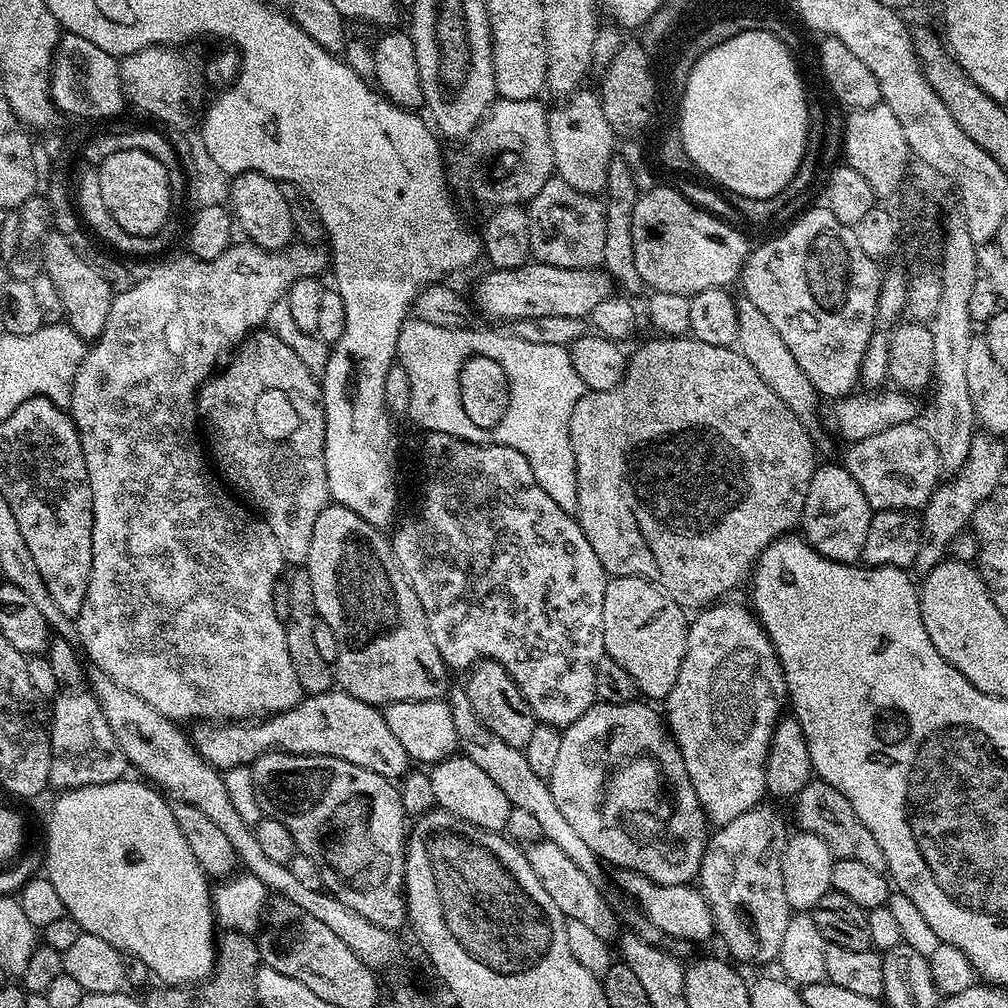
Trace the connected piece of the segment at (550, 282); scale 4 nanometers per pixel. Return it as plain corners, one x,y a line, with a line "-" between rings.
529,262
520,268
488,270
470,295
471,303
492,320
521,320
522,318
591,317
594,306
602,298
613,295
614,281
603,267
566,270
562,266
546,266

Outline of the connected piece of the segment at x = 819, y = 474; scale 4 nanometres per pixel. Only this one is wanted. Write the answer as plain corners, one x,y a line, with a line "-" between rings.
821,463
817,467
814,478
810,478
810,490
806,490
806,506
800,515
798,528
804,541
818,554
822,554
828,560
833,560
839,564
856,564
864,555
866,530
870,530
873,511
866,502
866,494
862,494
862,486
858,486
858,482
854,482
854,478
850,478
843,463

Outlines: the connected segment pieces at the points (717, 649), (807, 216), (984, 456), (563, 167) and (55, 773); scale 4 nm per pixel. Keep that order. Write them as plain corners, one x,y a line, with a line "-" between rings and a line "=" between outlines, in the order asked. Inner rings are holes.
717,602
703,610
697,611
693,615
696,617
691,617
688,625
686,654
682,658
682,666
678,670
678,680
674,682
674,688
670,690
670,694
666,697
666,705
668,704
668,712
666,711
668,731
671,732
678,750
682,754
682,762
686,762
686,774
690,774
690,782
698,794
698,802
702,806
705,816
716,826
726,822
734,822
734,818
738,818
738,814
746,814
746,810
757,807
763,801
760,799
765,799
768,787
766,786
766,770
764,767
768,757
768,747
772,741
776,724
781,720
782,713
785,711
788,699
788,691
786,690
780,659
770,642
770,638
766,635
763,628
760,627
755,615
745,605
744,609
740,604
724,603
728,602
=
819,207
802,213
781,236
757,248
755,245
748,253
739,283
744,284
743,295
770,318
806,378
814,382
814,390
824,398
843,398
860,384
862,358
866,358
866,346
870,346
870,338
878,328
876,311
882,271
881,265
863,252
855,227
838,222
827,207
=
977,434
972,437
970,452
962,467
955,474
936,485
934,494
928,505
919,513
920,541
918,542
918,558
914,565
915,571
927,574
945,559
951,543
960,532
971,525
976,508
990,494
1001,487
1000,475
1004,472
1003,439
991,434
-
948,480
948,481
947,481
=
577,90
561,99
557,108
548,108
548,129
555,175
562,182
574,186
574,190
596,196
607,189
610,162
614,159
612,147
616,148
618,141
610,122
606,122
606,114
602,114
599,95
595,91
584,91
=
76,690
61,691
51,701
52,761
48,788
56,788
57,793
125,779
127,772
124,771
129,771
130,768
128,759
122,754
114,738
114,730
110,730
110,722
106,722
106,714
102,714
102,706
96,701
96,697
88,690
72,691

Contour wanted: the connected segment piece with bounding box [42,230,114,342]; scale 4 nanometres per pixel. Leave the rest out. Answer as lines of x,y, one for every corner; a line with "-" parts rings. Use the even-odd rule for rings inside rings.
49,231
44,243
43,275
54,282
54,290
58,290
58,298
62,298
64,320
85,342
94,342
102,334
106,326
106,318
110,318
113,291
107,284
101,269
91,264
62,233

